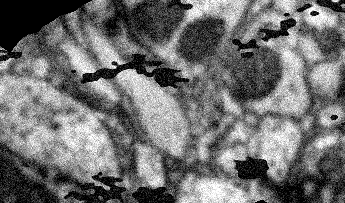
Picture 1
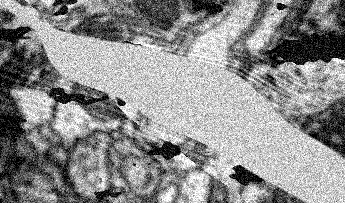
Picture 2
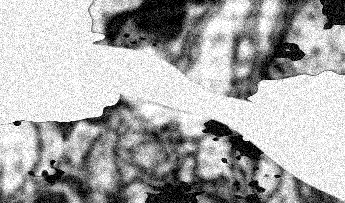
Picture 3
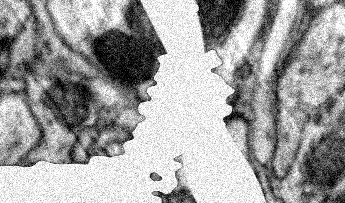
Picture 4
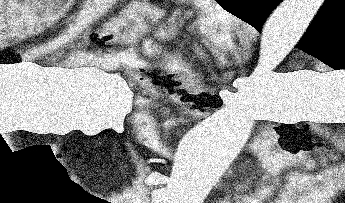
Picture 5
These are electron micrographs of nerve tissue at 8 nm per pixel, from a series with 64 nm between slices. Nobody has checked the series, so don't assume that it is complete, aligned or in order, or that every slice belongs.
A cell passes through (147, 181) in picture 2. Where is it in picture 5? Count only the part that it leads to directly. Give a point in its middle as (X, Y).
(182, 73)

